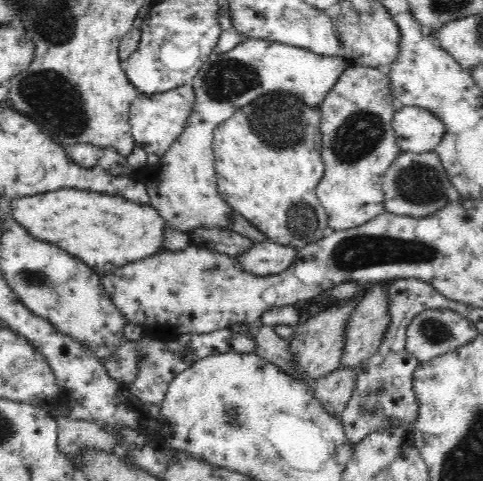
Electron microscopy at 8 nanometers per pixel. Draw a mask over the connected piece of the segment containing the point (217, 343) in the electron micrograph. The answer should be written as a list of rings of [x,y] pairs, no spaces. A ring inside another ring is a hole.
[[[231,328],[217,329],[211,333],[188,333],[179,335],[173,340],[157,340],[143,336],[137,342],[137,350],[141,352],[139,359],[139,375],[129,387],[130,393],[149,405],[161,405],[167,395],[169,383],[189,369],[195,361],[205,359],[215,353],[251,353],[256,346],[255,338],[247,333],[235,333]]]

